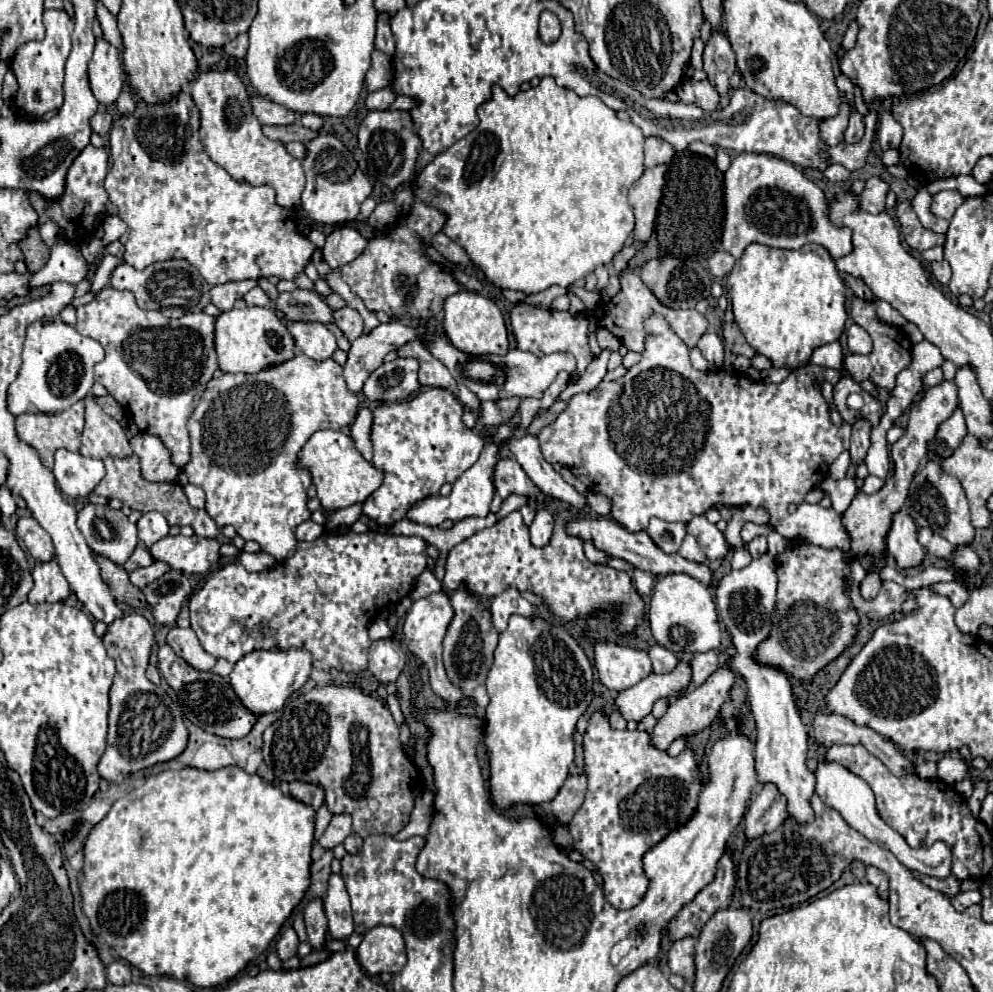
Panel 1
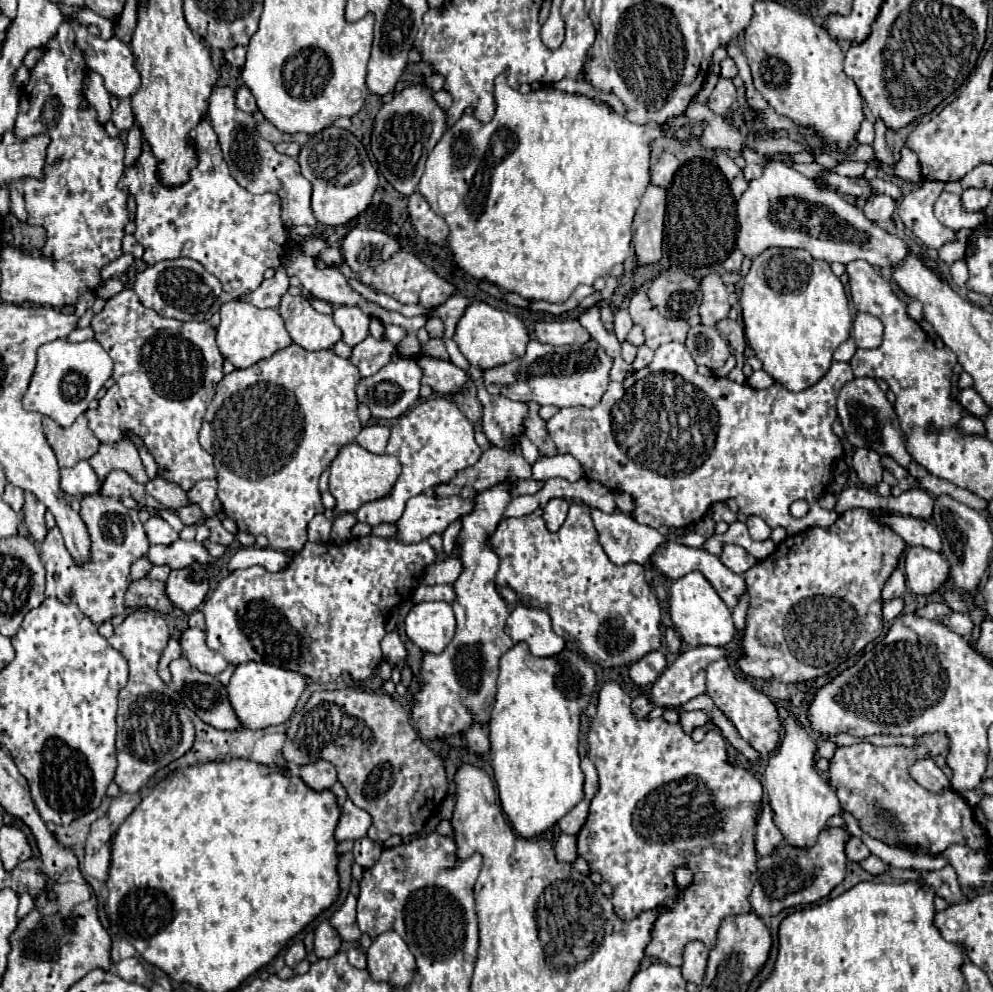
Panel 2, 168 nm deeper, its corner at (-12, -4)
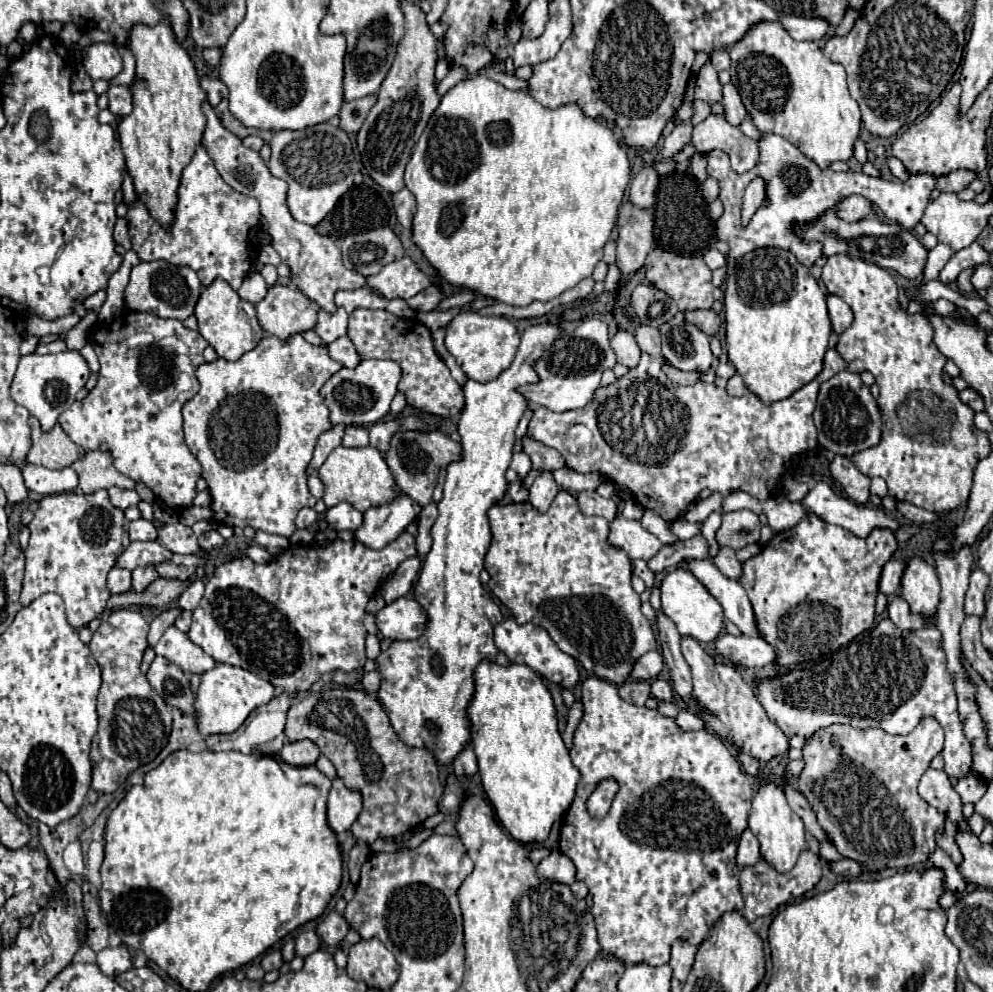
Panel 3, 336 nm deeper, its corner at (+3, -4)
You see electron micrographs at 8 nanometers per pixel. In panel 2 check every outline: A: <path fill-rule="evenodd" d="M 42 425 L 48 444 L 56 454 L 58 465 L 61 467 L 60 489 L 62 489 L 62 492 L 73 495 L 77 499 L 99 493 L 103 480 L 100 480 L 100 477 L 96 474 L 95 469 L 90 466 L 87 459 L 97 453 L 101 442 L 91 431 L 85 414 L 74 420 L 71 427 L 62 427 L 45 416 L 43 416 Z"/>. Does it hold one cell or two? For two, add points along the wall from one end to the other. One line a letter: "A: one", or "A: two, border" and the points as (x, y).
A: two, border (86, 460), (81, 459), (71, 466), (63, 466), (61, 468)

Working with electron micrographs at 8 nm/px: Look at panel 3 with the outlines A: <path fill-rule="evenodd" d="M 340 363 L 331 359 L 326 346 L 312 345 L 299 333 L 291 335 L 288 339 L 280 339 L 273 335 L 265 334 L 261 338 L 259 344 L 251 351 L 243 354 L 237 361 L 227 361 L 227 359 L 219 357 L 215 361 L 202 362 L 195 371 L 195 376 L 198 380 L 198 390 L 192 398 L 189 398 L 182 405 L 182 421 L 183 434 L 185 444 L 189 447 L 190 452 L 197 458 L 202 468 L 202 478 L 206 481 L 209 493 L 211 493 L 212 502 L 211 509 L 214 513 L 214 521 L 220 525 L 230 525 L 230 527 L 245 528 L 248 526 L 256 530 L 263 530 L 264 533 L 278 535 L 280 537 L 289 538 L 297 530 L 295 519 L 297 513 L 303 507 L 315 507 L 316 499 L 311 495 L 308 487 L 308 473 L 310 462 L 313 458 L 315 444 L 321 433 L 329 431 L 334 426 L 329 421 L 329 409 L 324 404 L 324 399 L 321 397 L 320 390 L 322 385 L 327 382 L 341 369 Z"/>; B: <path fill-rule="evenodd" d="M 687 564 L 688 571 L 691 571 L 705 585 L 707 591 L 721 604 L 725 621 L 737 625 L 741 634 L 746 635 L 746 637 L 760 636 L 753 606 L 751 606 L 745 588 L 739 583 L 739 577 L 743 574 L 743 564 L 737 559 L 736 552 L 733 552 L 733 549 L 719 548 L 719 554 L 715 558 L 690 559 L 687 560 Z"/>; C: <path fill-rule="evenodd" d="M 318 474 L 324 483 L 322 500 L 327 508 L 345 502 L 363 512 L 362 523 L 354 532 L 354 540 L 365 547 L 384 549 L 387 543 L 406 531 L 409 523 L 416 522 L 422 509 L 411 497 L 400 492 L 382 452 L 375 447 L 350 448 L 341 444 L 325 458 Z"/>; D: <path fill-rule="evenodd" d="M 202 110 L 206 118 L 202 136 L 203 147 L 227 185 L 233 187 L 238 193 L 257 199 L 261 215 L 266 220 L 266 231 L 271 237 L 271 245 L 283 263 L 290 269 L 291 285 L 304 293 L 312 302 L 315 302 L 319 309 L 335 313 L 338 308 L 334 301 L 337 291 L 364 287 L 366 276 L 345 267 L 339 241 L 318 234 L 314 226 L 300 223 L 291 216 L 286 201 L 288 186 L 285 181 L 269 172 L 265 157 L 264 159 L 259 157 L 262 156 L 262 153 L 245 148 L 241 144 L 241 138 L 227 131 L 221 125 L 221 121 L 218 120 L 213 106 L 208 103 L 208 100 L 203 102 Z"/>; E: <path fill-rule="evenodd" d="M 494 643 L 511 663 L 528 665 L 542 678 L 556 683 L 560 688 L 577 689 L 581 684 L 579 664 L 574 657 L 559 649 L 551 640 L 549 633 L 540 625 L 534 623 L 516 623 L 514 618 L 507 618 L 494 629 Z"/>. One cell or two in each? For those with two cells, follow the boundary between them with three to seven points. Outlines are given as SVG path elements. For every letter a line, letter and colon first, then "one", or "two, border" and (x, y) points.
A: one
B: two, border (712, 558), (712, 563), (723, 574), (728, 578), (738, 580)
C: two, border (401, 493), (393, 500), (379, 506), (371, 506), (363, 512)
D: one
E: one

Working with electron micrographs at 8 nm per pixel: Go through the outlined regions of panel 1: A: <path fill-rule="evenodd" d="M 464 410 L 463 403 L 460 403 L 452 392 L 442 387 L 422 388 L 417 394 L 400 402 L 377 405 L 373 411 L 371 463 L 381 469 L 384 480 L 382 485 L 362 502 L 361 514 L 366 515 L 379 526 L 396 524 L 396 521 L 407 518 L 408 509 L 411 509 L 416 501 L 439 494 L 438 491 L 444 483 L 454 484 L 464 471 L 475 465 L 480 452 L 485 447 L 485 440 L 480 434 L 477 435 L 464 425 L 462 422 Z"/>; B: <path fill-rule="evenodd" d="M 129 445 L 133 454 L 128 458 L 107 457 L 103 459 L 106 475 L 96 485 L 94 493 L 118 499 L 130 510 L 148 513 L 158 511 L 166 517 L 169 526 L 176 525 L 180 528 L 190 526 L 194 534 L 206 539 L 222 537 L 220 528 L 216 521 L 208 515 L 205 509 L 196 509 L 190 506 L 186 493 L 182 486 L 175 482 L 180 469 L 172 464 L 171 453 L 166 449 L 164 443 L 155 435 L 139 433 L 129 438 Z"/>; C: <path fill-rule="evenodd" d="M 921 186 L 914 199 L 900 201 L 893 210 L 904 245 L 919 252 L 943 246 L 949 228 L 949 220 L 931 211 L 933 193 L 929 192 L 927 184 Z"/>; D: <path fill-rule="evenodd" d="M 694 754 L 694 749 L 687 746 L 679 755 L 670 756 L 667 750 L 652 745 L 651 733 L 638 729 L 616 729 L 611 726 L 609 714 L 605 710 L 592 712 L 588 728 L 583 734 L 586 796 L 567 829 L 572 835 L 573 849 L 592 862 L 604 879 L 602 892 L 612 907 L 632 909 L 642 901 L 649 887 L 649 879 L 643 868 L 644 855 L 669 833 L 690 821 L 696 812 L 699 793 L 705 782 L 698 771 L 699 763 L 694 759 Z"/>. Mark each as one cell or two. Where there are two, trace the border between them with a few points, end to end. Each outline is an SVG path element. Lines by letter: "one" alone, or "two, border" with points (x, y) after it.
A: one
B: two, border (133, 454), (137, 456), (139, 471), (146, 480), (152, 482), (174, 482)
C: two, border (911, 201), (911, 207), (920, 222), (926, 228), (944, 234)
D: one

